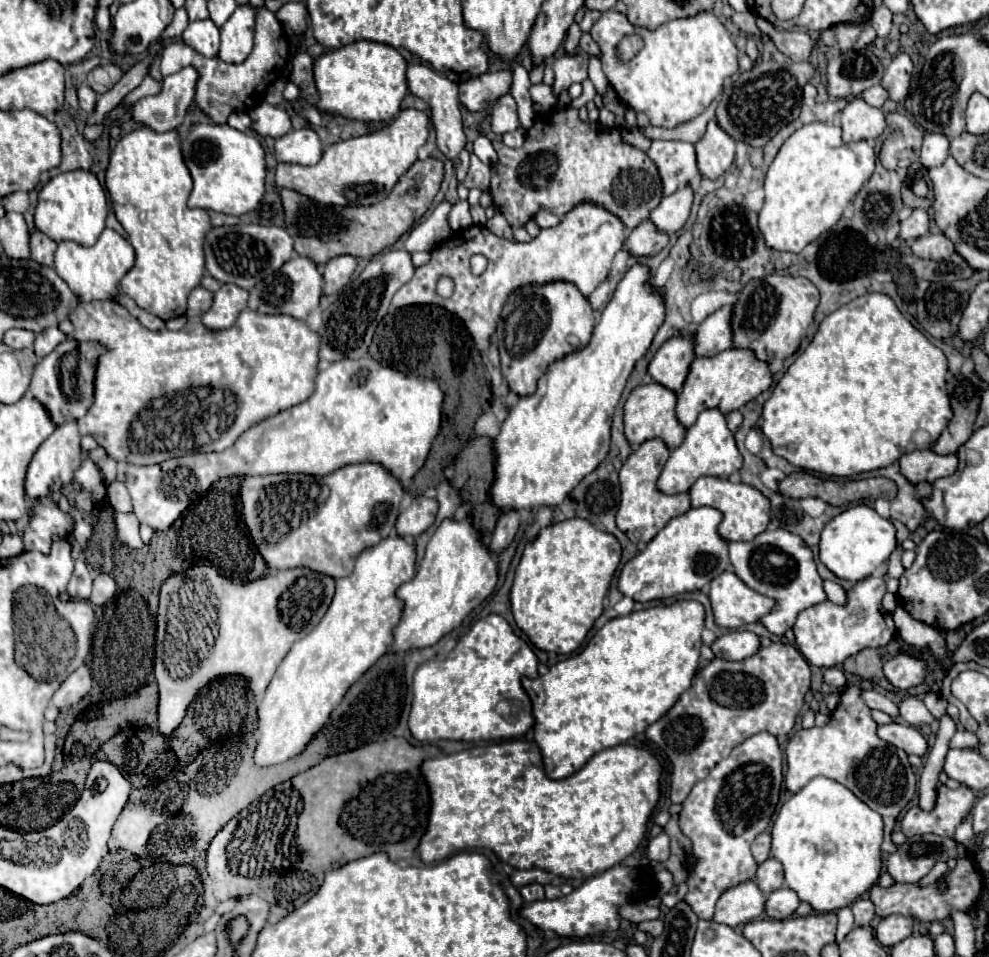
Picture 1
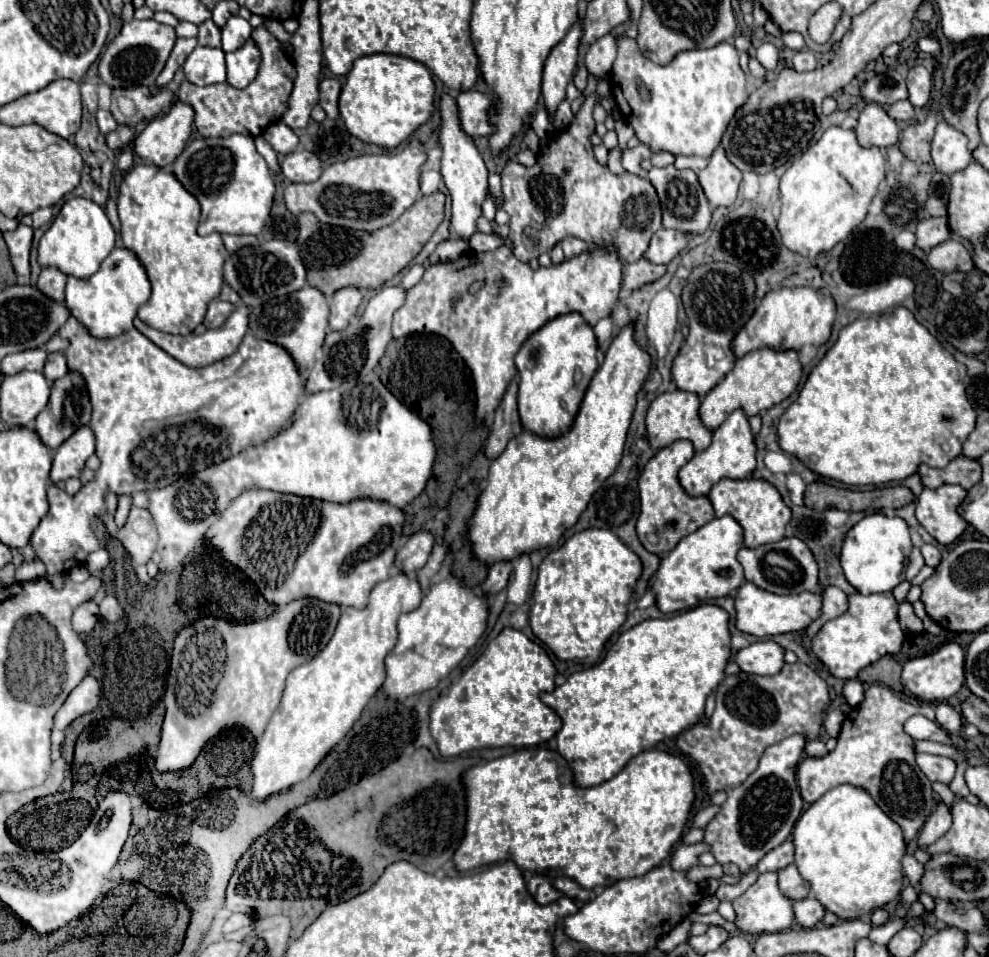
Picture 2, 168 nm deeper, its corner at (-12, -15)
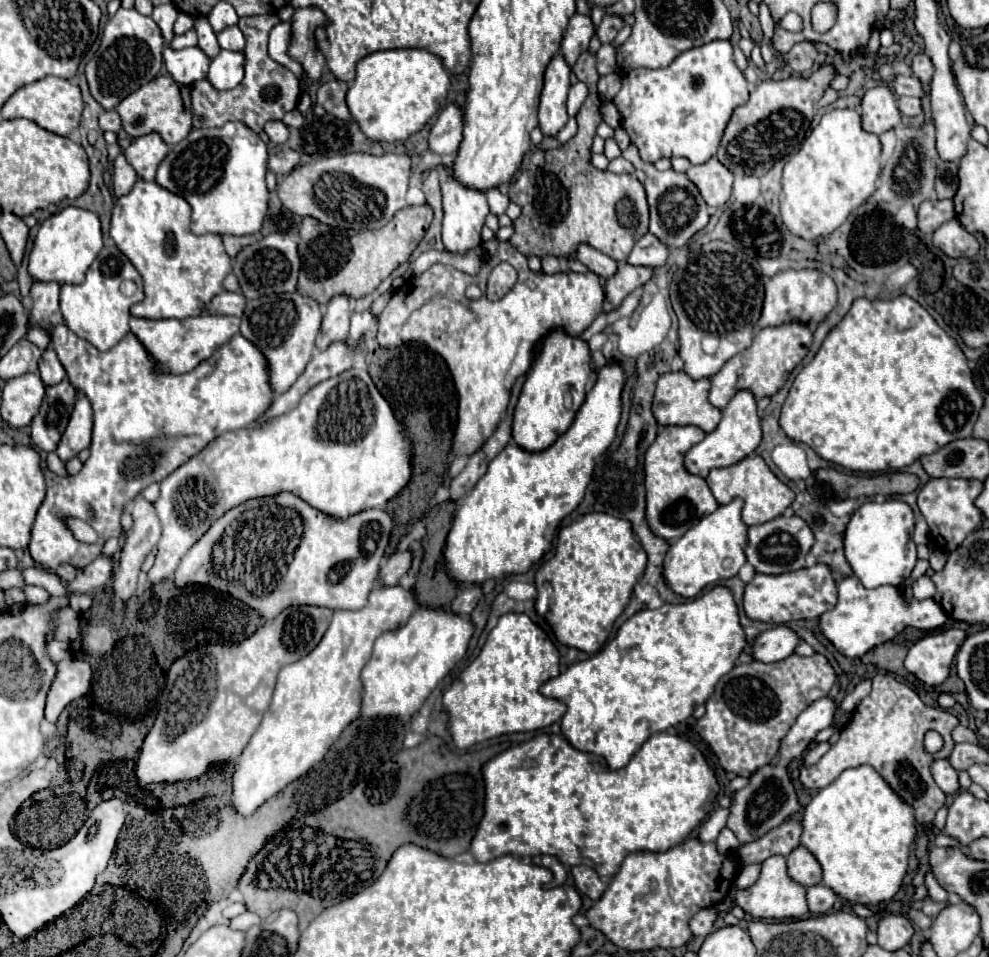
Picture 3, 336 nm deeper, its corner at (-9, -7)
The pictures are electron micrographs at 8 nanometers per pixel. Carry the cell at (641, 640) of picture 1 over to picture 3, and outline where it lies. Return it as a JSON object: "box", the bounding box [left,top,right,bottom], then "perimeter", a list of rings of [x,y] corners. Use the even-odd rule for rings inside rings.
{"box":[540,586,746,770],"perimeter":[[[714,586],[684,604],[662,604],[656,610],[638,610],[598,654],[572,664],[566,672],[548,680],[540,692],[568,706],[562,718],[562,734],[568,742],[582,752],[602,756],[612,770],[618,770],[630,762],[652,734],[686,722],[694,708],[714,694],[718,680],[736,666],[746,644],[732,592],[726,586]]]}

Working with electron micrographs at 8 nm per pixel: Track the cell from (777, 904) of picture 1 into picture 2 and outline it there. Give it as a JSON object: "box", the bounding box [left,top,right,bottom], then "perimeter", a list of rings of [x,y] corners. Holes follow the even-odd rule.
{"box":[793,896,825,928],"perimeter":[[[811,896],[793,902],[793,912],[795,912],[795,924],[801,928],[813,928],[815,924],[821,922],[821,918],[825,914],[823,906],[817,900],[813,900]]]}

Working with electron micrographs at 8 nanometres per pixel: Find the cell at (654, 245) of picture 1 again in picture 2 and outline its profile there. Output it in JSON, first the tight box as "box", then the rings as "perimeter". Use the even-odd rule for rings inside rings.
{"box":[623,256,667,290],"perimeter":[[[645,256],[637,262],[631,262],[623,268],[623,286],[627,290],[635,290],[643,284],[655,282],[657,278],[661,278],[665,274],[667,266],[665,264],[653,264],[649,262]]]}

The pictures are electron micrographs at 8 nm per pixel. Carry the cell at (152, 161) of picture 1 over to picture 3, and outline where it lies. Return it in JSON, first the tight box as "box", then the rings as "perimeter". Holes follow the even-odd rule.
{"box":[110,180,232,318],"perimeter":[[[138,180],[134,190],[116,200],[110,222],[110,236],[122,254],[134,264],[144,280],[146,298],[130,308],[138,318],[176,318],[200,316],[206,304],[224,292],[222,280],[232,272],[232,262],[216,234],[194,236],[190,232],[190,204],[154,182]]]}

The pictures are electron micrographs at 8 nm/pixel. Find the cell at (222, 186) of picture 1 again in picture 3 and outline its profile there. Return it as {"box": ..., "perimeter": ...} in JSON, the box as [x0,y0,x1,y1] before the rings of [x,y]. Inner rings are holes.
{"box":[156,122,268,236],"perimeter":[[[230,122],[220,128],[196,128],[172,152],[162,160],[156,170],[156,184],[172,194],[182,196],[192,206],[192,232],[202,234],[232,234],[246,236],[256,234],[262,228],[268,210],[268,188],[266,188],[266,160],[268,148],[256,132],[246,128],[242,122]]]}

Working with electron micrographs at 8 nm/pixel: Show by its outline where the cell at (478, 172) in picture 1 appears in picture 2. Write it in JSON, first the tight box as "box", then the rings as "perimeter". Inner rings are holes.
{"box":[483,190,497,220],"perimeter":[[[487,190],[487,198],[485,198],[485,202],[483,202],[483,216],[487,218],[487,220],[493,220],[495,218],[495,212],[497,212],[497,202],[495,202],[495,198],[493,198],[493,194]]]}

